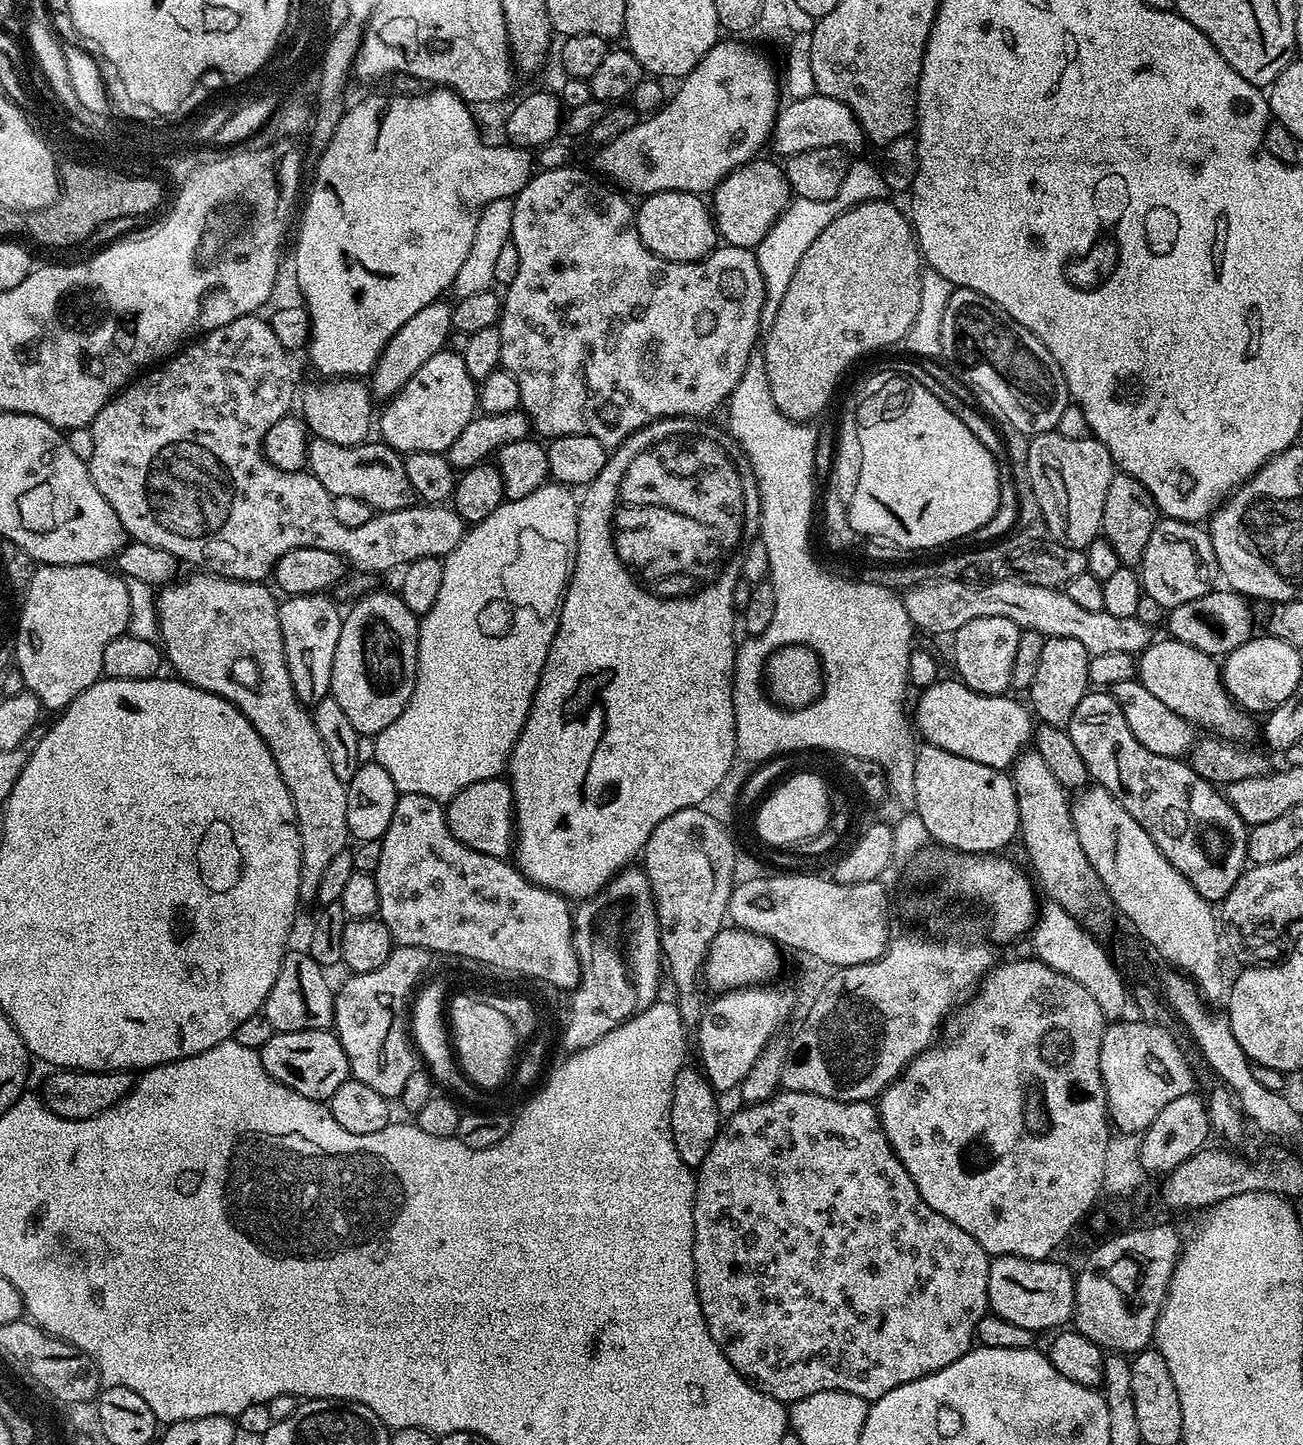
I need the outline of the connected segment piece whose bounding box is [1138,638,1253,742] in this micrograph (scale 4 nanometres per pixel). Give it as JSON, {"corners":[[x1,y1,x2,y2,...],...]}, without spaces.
{"corners":[[1171,638,1153,639,1152,643,1139,653,1138,679,1154,698,1158,698,1174,714,1191,720,1208,734,1215,734,1233,742,1244,742,1252,732,1253,717,1238,704,1232,703,1222,683,1222,668,1217,657,1206,654,1186,642]]}

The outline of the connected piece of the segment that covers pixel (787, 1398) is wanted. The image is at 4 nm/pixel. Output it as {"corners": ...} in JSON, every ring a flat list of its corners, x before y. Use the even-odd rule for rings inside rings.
{"corners":[[781,1090,770,1099,763,1100,761,1104,740,1106,740,1109,729,1120,727,1117,721,1123,720,1133,716,1135,710,1146,710,1154,706,1154,706,1158,700,1163,699,1168,695,1169,694,1175,696,1193,694,1194,694,1250,692,1257,694,1258,696,1289,702,1306,702,1314,706,1318,710,1338,714,1338,714,1342,718,1342,718,1346,722,1350,722,1354,726,1354,730,1366,734,1366,734,1370,738,1370,741,1378,755,1386,762,1394,780,1401,784,1406,791,1406,797,1400,804,1399,808,1395,818,1394,820,1391,849,1392,871,1402,882,1398,882,1394,890,1394,890,1390,894,1390,898,1386,906,1386,906,1382,914,1382,918,1378,929,1376,950,1366,950,1362,958,1362,958,1358,962,1358,966,1353,972,1351,978,1322,989,1311,988,1262,990,1257,982,1246,978,1246,978,1242,974,1242,974,1238,970,1238,970,1234,966,1234,966,1230,954,1226,954,1222,950,1222,950,1218,942,1218,942,1214,938,1214,938,1210,930,1210,930,1206,926,1206,922,1194,918,1194,918,1186,914,1186,914,1178,910,1178,906,1166,902,1166,902,1162,896,1157,896,1152,890,1146,890,1142,882,1130,880,1113,875,1103,867,1100,835,1100,834,1098,822,1098,813,1092]]}

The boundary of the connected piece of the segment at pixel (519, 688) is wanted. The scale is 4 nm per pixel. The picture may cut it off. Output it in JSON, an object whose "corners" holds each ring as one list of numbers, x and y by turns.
{"corners":[[549,482,541,486,538,490,534,490,534,494,526,494,526,498,518,498,517,500,505,499,504,503,498,506,498,510,494,510,494,514,490,514,490,518,486,518,482,522,471,525,465,531,462,542,458,542,458,546,454,546,454,550,449,556,443,557,444,569,442,570,442,587,438,589,438,598,434,602,434,606,428,611,427,616,420,620,420,637,418,638,418,666,416,667,416,681,414,682,414,694,410,694,410,702,406,702,406,710,402,710,402,714,398,714,398,718,394,722,390,722,390,726,386,726,386,730,376,733,374,742,375,763,382,766,382,770,386,770,386,774,390,774,391,780,394,782,397,793,400,794,426,794,426,798,434,798,441,802,447,802,454,799,456,795,466,786,474,786,474,782,482,782,483,780,497,779,507,769,508,759,512,756,514,746,518,742,518,738,522,734,522,726,526,722,526,718,530,714,530,706,532,699,536,693,536,687,540,681,542,670,546,666,546,654,550,654,550,646,553,638,558,630,558,622,560,621,560,604,564,601,564,589,568,587,568,578,572,571,572,561,576,551,576,539,578,538,578,500,574,495,571,496,569,489,565,485]]}

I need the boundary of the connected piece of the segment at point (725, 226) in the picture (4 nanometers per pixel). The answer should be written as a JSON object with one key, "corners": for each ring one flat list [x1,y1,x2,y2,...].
{"corners":[[760,159,747,160,735,168,711,193,712,219,716,222,719,239,729,248,755,250,793,199,792,187,788,184,783,167,775,159]]}

